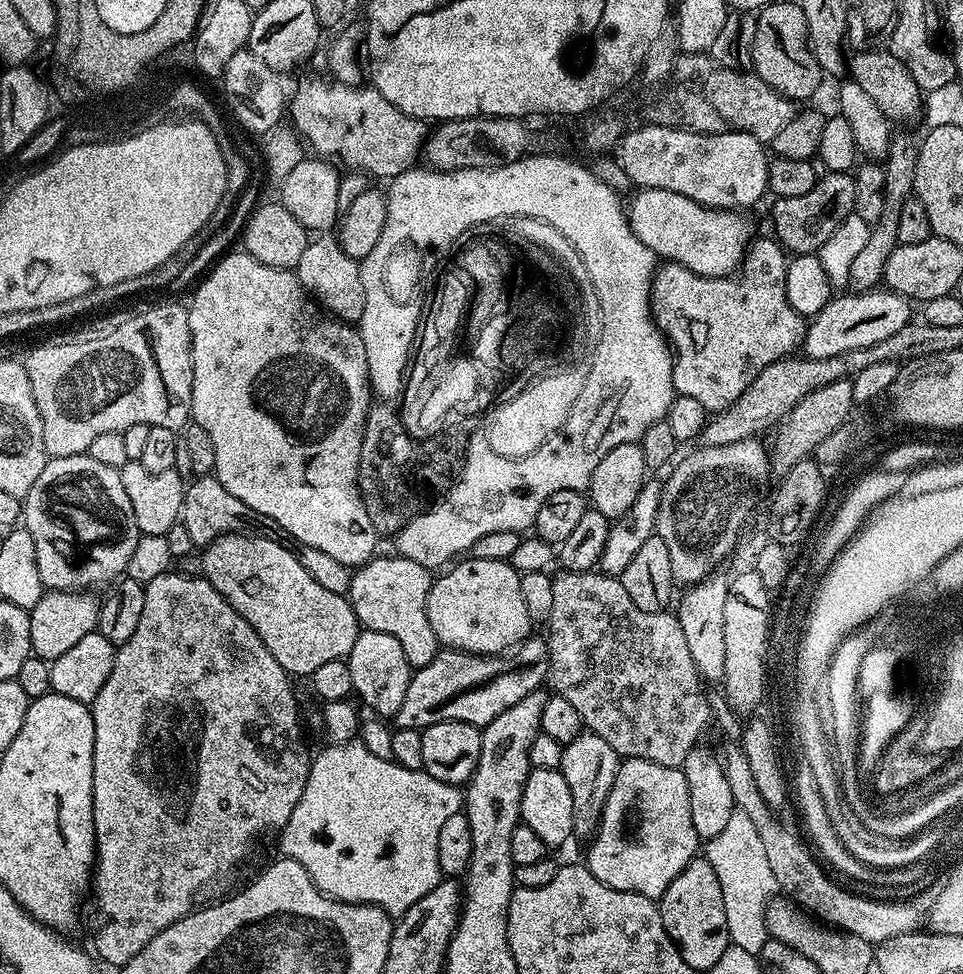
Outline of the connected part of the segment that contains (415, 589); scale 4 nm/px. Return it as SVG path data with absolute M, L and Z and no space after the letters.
M377 555L366 564L361 564L352 573L352 581L346 597L364 630L378 630L398 638L406 653L406 662L413 670L426 666L438 651L434 626L428 617L428 595L432 589L433 573L414 562L411 556Z

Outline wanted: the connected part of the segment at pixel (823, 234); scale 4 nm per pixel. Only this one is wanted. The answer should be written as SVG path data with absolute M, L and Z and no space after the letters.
M827 171L817 179L809 193L795 198L773 199L771 235L776 243L793 255L817 253L841 222L853 213L858 187L853 178L851 173Z

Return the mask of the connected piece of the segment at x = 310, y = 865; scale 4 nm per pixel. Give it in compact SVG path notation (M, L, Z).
M351 742L348 744L331 744L322 749L317 756L311 761L308 777L306 778L306 790L302 790L302 798L298 798L298 806L294 806L294 814L290 814L290 822L279 829L280 848L287 859L298 862L306 874L314 882L314 886L320 891L331 896L333 900L341 900L347 904L373 904L374 907L380 908L383 912L388 913L393 918L403 916L418 898L426 898L434 886L438 886L442 879L442 873L438 866L438 833L442 830L443 824L453 815L458 814L464 807L463 791L455 784L438 782L428 772L423 770L410 770L403 768L395 760L375 757L370 754L370 750L361 742Z

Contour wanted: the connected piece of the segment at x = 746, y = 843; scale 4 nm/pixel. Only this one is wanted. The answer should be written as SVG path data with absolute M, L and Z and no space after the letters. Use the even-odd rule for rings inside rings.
M739 810L732 812L730 822L726 822L722 834L707 841L706 848L706 858L710 866L714 866L714 874L718 874L718 882L722 886L722 902L732 900L728 908L736 908L736 904L740 904L740 908L736 908L740 916L726 920L726 926L732 924L732 929L728 931L729 941L736 936L736 932L760 932L760 928L767 930L766 922L760 924L760 916L766 918L767 906L777 895L778 889L766 859L762 838L758 838L754 822L750 822L750 814ZM736 924L740 924L740 928L736 928Z

